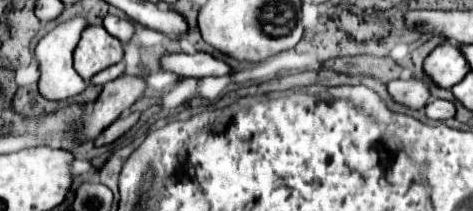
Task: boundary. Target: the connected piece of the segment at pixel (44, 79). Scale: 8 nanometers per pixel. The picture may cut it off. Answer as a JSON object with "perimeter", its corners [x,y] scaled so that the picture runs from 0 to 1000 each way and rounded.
{"perimeter":[[[159,76],[142,104],[121,114],[99,171],[91,171],[74,227],[74,256],[82,275],[82,436],[104,474],[137,474],[150,455],[163,455],[180,427],[180,379],[159,341],[154,322],[154,237],[171,180],[171,152],[188,123],[188,104],[175,76]]]}

